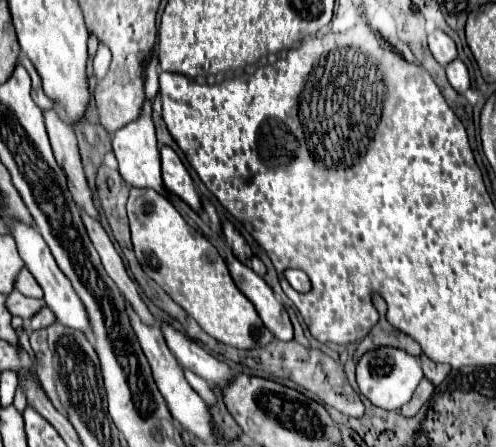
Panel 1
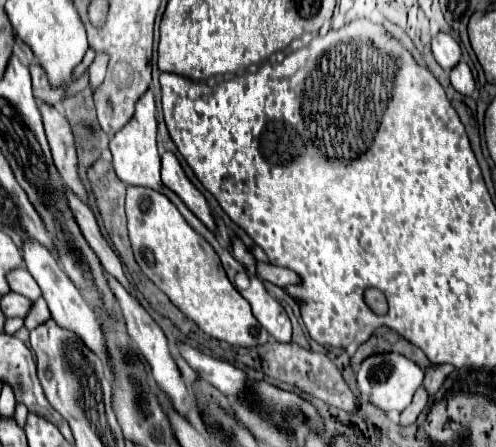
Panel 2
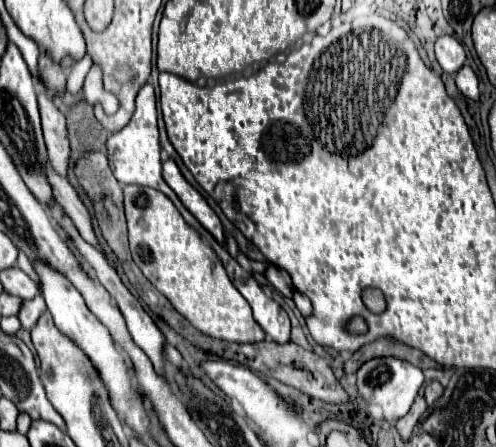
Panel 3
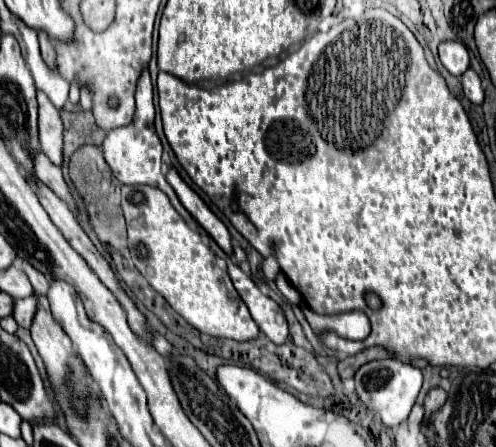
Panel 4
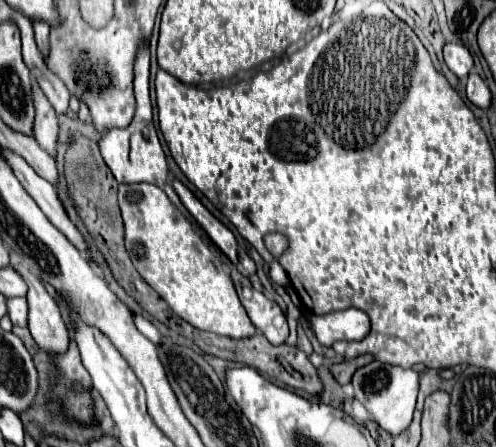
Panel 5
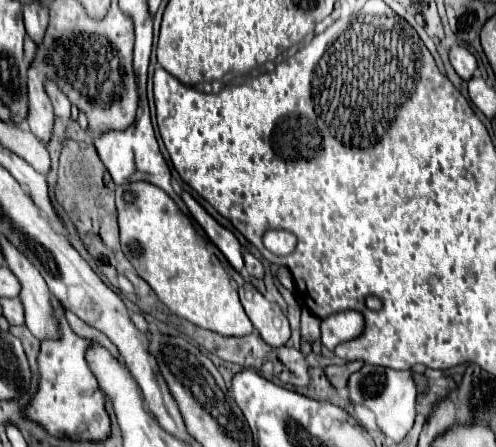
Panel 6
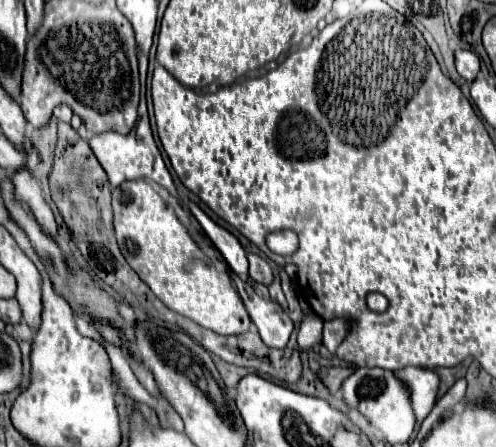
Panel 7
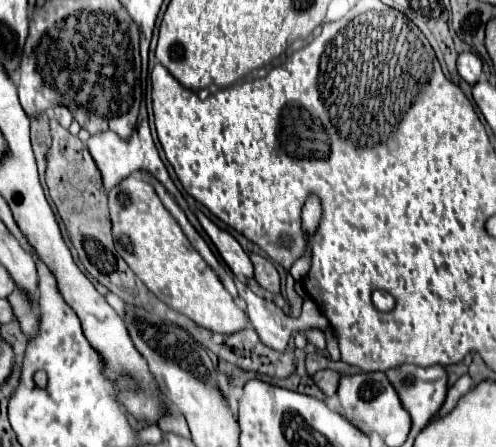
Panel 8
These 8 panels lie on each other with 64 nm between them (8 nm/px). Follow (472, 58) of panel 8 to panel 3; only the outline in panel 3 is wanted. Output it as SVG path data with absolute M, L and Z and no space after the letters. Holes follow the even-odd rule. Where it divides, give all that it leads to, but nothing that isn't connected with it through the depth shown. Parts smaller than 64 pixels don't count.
M442 36L436 42L436 60L444 68L444 72L448 72L448 74L454 76L464 66L466 52L464 52L462 44L456 38Z

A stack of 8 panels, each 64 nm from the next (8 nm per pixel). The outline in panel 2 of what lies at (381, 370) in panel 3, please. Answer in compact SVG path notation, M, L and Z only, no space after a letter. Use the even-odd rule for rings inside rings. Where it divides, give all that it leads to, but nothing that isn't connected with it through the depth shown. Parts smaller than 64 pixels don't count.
M374 354L366 358L358 370L358 390L364 394L374 406L378 406L384 412L402 412L410 402L414 392L422 386L424 370L408 360L402 354Z

